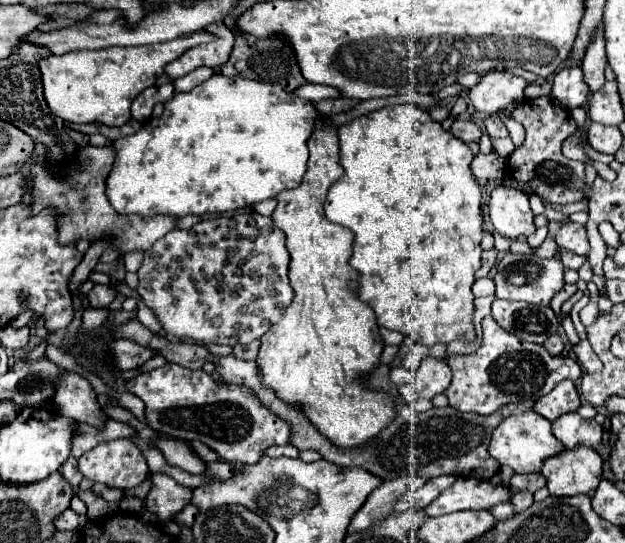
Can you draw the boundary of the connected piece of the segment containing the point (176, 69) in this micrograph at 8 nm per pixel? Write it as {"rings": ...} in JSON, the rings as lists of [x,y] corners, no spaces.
{"rings":[[[213,22],[205,26],[205,32],[213,34],[217,40],[189,48],[185,54],[181,54],[181,58],[169,62],[169,66],[165,66],[165,72],[173,80],[193,72],[199,66],[213,68],[213,66],[223,66],[229,60],[229,54],[233,48],[233,34],[229,32],[229,28],[223,22]]]}

